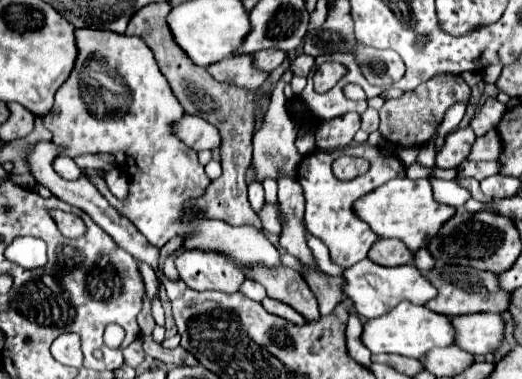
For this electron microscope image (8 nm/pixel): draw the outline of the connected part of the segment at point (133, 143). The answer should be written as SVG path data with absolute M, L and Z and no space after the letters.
M77 29L77 43L79 43L79 59L75 63L75 69L71 77L59 87L55 93L55 105L49 111L49 115L43 117L45 129L51 131L53 143L63 147L61 157L79 157L79 153L115 153L123 159L117 159L117 165L121 171L127 173L129 177L129 195L127 199L117 199L111 195L106 182L91 182L95 185L101 195L123 215L127 217L145 237L149 243L155 243L155 247L163 247L171 237L181 235L185 237L183 245L187 249L205 249L205 251L215 251L219 255L225 255L231 259L235 265L247 269L251 265L265 265L269 269L275 269L281 265L279 251L277 247L259 231L253 227L231 227L224 221L207 219L201 215L201 211L193 211L189 215L189 221L185 221L185 211L183 205L189 199L199 199L205 195L207 185L211 179L203 171L203 165L197 161L197 151L187 147L179 137L173 133L175 121L179 121L185 111L175 99L173 91L169 89L167 79L163 79L163 73L159 71L151 49L143 43L139 37L129 37L129 35L115 35L111 31L95 31L95 29Z

